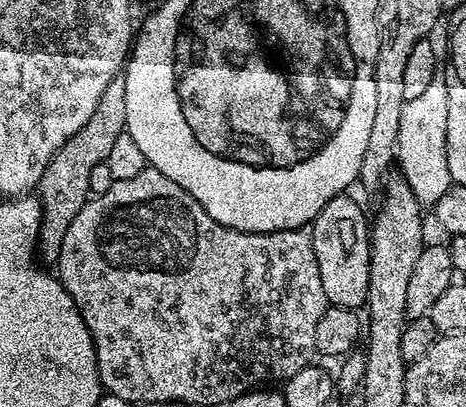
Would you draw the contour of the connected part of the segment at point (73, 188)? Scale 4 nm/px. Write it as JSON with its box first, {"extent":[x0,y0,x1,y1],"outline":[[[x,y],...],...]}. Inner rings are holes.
{"extent":[36,78,126,262],"outline":[[[115,78],[108,82],[104,94],[100,94],[100,102],[92,118],[88,118],[88,122],[84,122],[84,126],[80,126],[80,130],[76,130],[76,134],[72,134],[72,138],[68,138],[68,142],[64,142],[60,150],[56,150],[40,178],[36,199],[42,206],[42,224],[38,228],[36,252],[41,259],[43,256],[50,262],[57,261],[64,234],[72,224],[72,218],[76,218],[87,200],[91,199],[88,177],[92,174],[92,166],[106,163],[108,153],[112,150],[112,142],[116,142],[116,138],[120,138],[120,134],[125,130],[126,81]]]}

